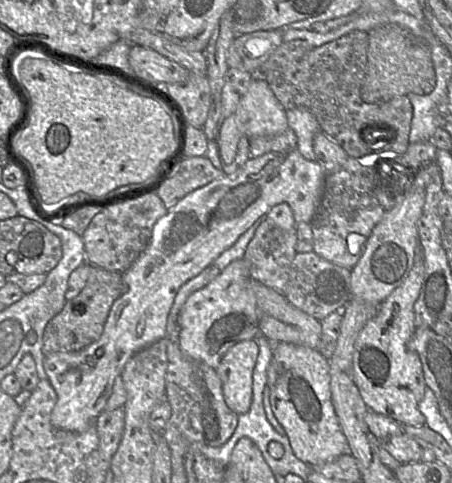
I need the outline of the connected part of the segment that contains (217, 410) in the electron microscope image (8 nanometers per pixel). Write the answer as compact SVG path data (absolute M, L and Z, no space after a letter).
M214 265L205 268L196 277L181 286L176 294L167 320L167 358L164 400L171 407L171 416L166 422L163 433L166 442L174 437L183 436L188 444L199 442L210 447L224 445L237 427L238 415L231 411L224 401L222 384L216 369L202 361L187 357L180 349L178 316L188 297L208 285L221 271Z

